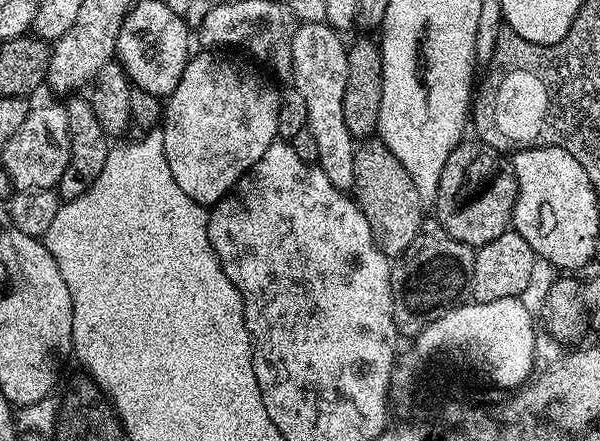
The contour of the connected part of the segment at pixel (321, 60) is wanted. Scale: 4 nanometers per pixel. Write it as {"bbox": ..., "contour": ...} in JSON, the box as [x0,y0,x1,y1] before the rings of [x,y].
{"bbox":[291,22,357,190],"contour":[[[303,22],[296,27],[293,34],[291,53],[293,54],[291,76],[293,81],[295,80],[293,88],[299,91],[306,101],[307,128],[312,132],[314,141],[317,142],[319,168],[325,170],[325,178],[329,178],[333,186],[351,190],[353,189],[353,154],[357,141],[345,127],[345,113],[341,107],[341,101],[345,98],[345,74],[347,73],[347,44],[344,37],[326,22]]]}

